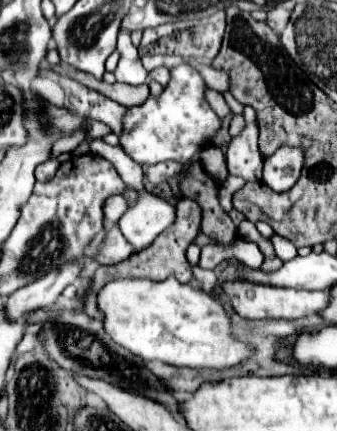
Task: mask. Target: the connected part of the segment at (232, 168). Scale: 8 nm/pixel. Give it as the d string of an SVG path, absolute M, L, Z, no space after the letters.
M245 106L243 116L247 120L247 128L237 138L231 140L227 150L227 168L229 168L229 174L239 176L245 182L259 182L263 156L257 148L259 130L255 124L255 110L251 106Z

